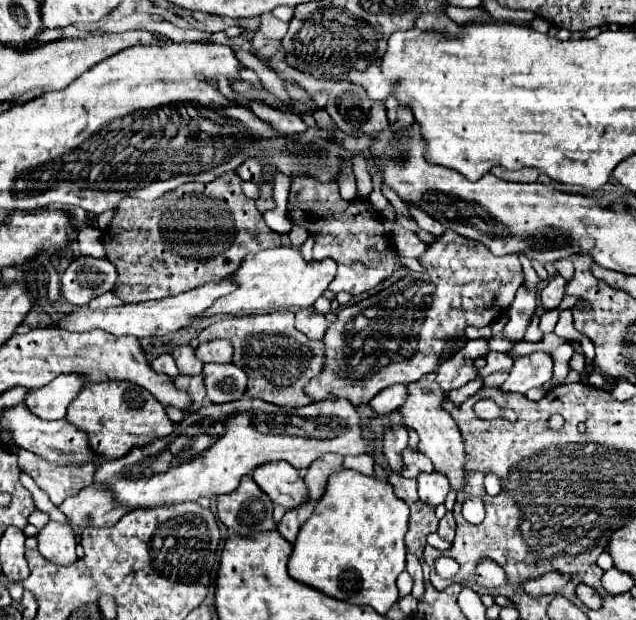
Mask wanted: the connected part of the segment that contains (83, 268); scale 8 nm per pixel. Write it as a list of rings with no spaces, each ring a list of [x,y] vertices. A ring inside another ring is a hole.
[[[77,257],[61,275],[61,295],[71,305],[87,305],[91,299],[111,291],[117,271],[107,259]]]

